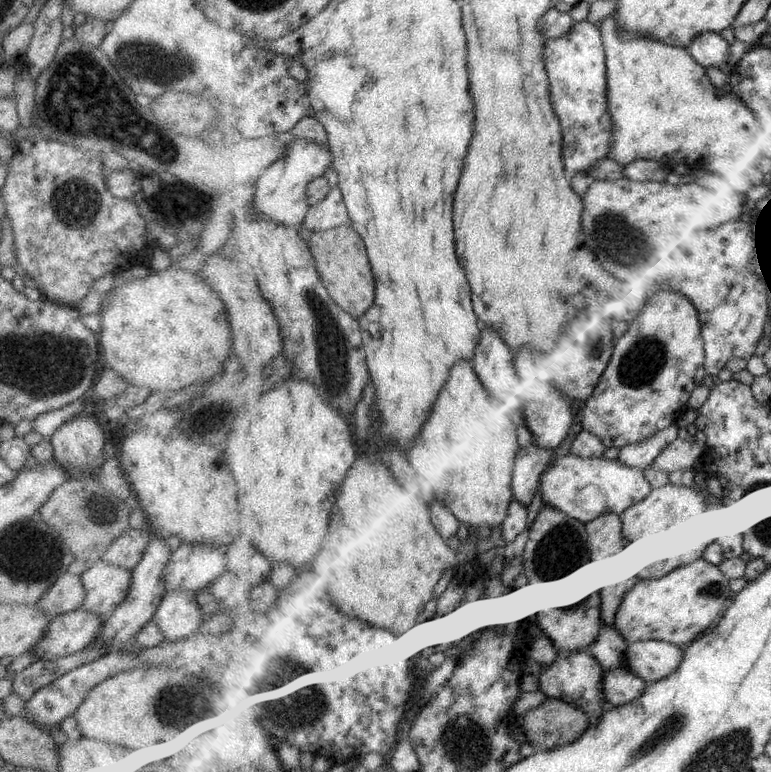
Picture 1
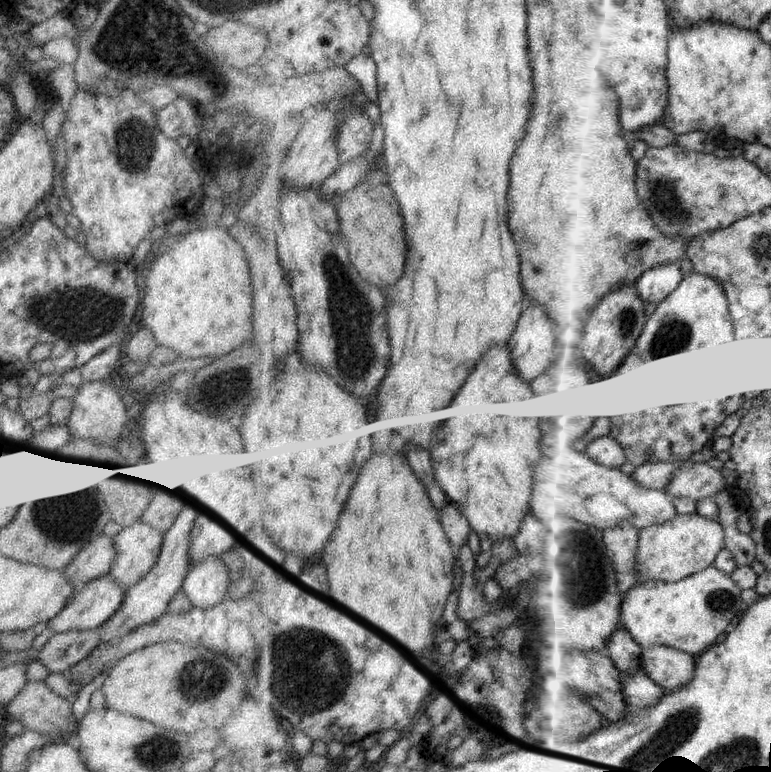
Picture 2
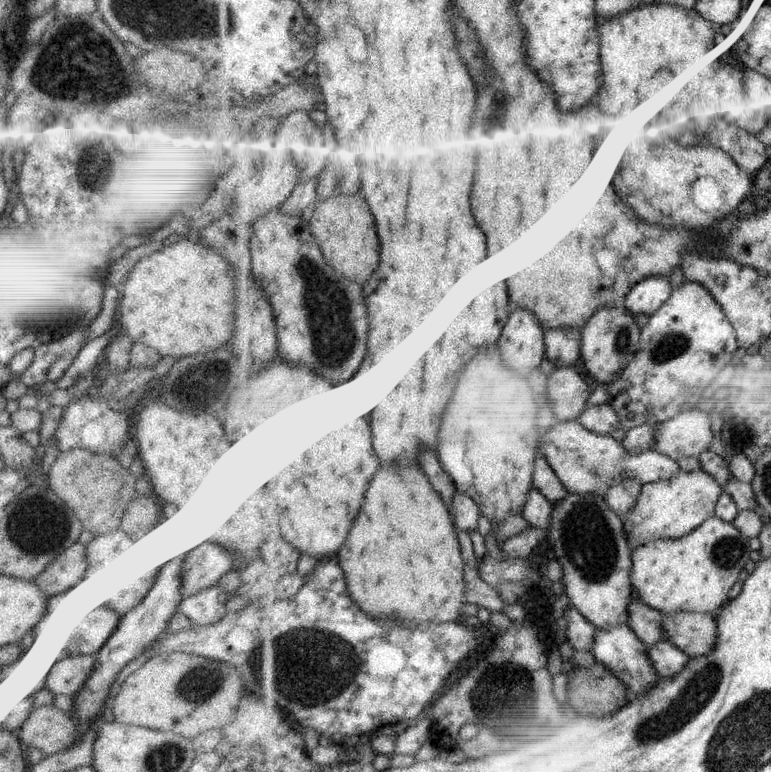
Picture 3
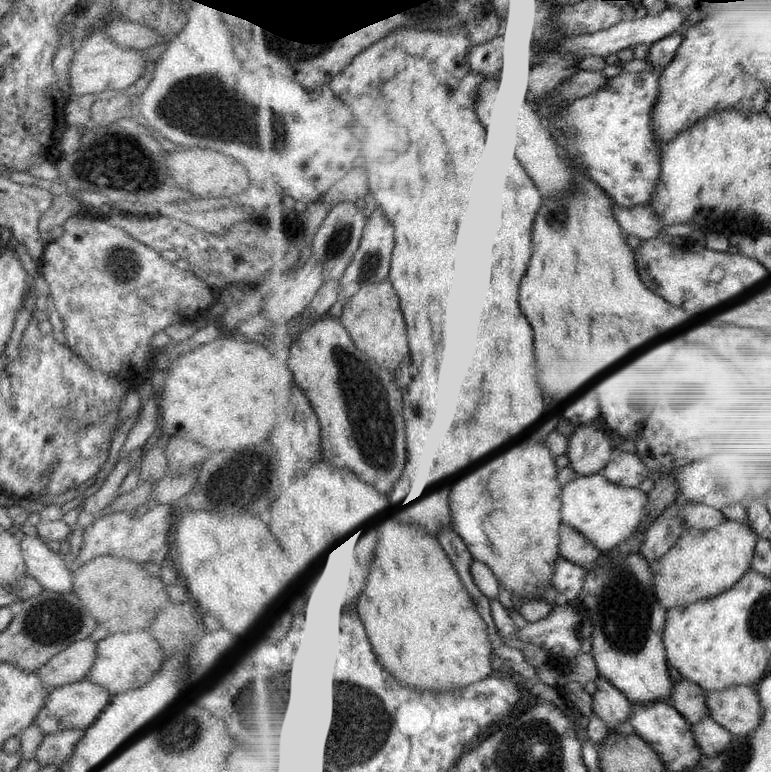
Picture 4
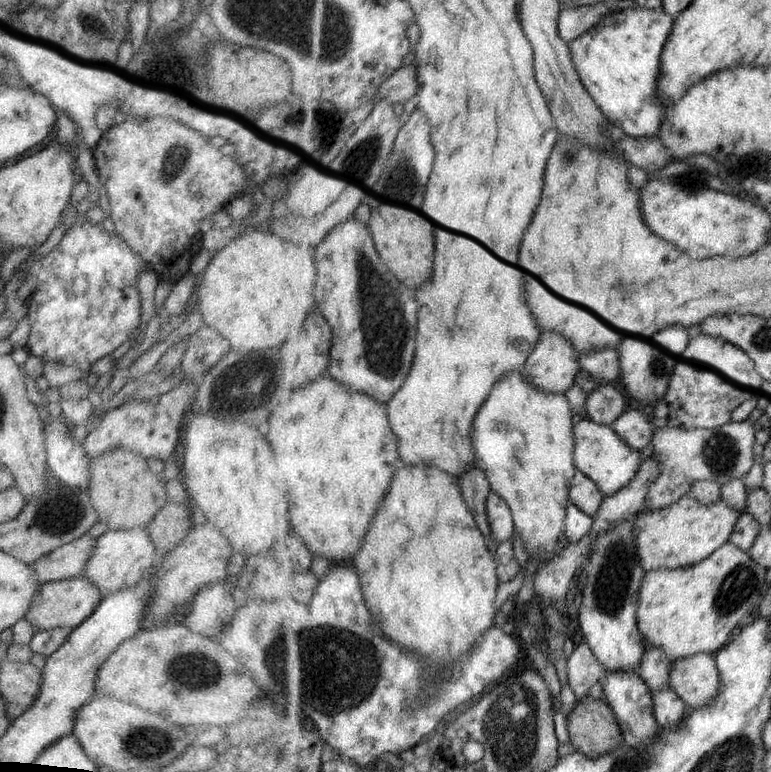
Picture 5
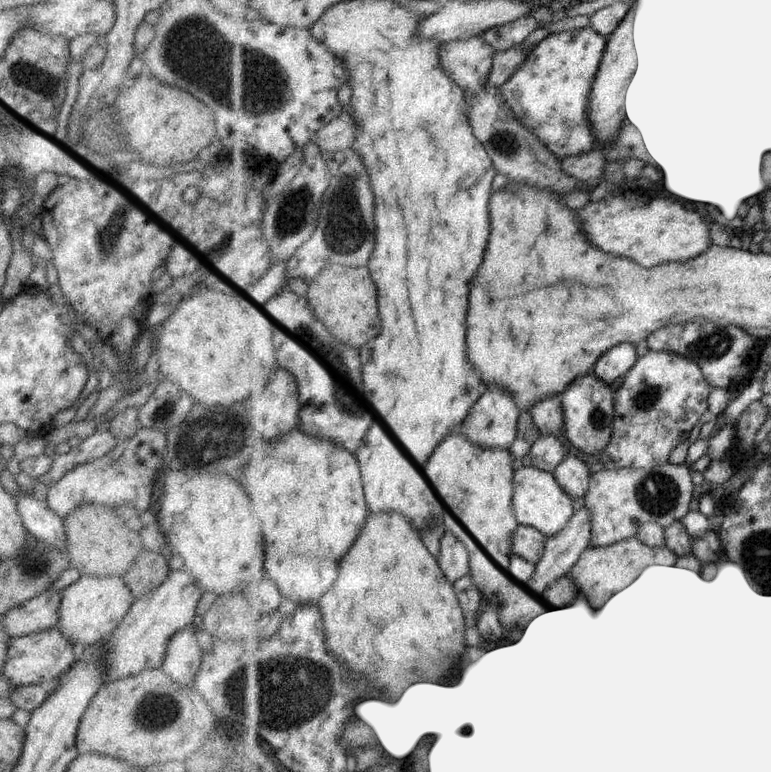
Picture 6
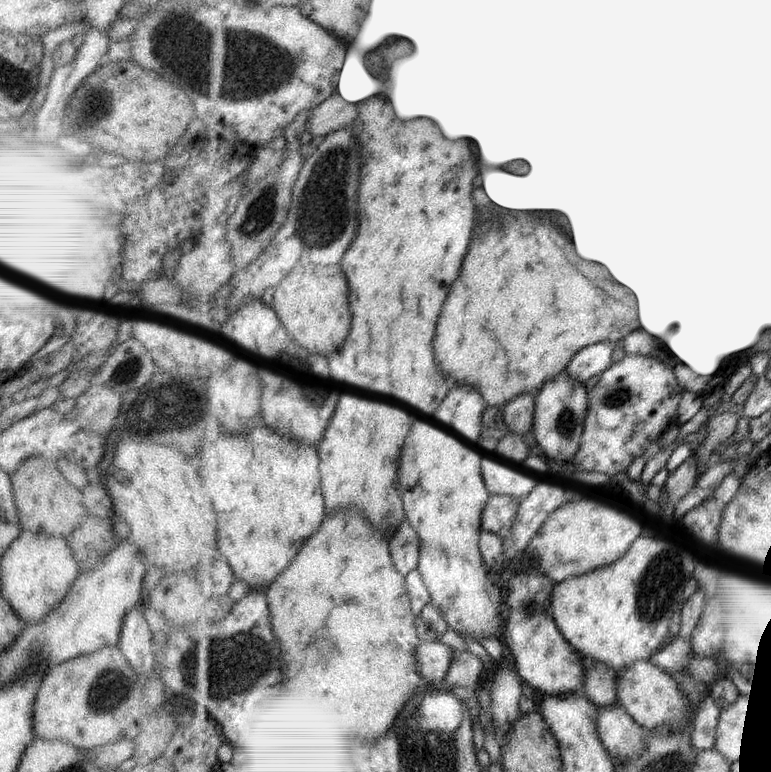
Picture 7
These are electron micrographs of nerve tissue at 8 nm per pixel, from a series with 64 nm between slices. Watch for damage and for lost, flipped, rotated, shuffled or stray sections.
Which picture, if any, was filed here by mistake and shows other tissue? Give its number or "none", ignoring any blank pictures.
none

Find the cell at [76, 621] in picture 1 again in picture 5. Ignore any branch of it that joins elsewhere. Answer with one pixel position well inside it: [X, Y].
[63, 603]

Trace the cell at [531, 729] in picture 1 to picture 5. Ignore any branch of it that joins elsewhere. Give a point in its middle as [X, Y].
[593, 727]

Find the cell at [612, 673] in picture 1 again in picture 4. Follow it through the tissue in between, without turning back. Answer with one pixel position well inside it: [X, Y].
[713, 739]

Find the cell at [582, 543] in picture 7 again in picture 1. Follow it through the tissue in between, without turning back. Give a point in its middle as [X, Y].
[668, 517]

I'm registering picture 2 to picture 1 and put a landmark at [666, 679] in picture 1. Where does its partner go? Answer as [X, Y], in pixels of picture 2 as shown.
[675, 685]

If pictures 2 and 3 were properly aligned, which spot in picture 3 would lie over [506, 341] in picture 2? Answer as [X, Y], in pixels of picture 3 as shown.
[496, 330]

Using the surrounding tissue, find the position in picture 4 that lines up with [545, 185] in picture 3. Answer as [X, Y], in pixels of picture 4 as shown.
[592, 285]

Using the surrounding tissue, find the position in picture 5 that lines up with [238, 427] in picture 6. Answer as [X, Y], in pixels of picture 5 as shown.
[270, 380]

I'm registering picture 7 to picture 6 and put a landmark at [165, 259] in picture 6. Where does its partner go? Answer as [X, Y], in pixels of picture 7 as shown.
[120, 266]

